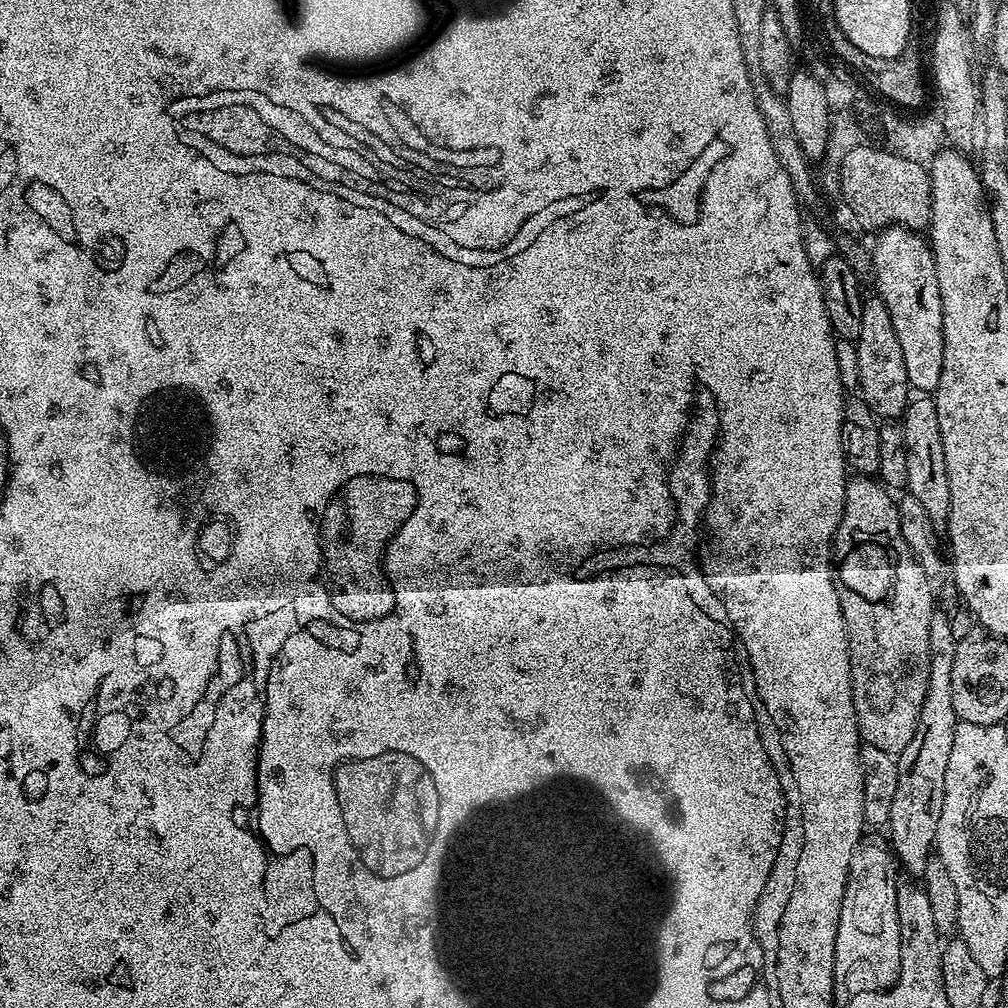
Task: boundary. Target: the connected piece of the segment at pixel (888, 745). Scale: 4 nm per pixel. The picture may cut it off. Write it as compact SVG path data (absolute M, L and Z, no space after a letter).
M856 474L849 479L844 517L836 531L840 565L835 565L834 575L842 618L846 622L852 701L860 739L870 746L878 746L878 750L898 754L906 750L910 738L914 738L922 702L926 702L926 686L930 682L930 618L934 605L929 573L916 561L902 538L900 509L892 496L893 493L871 475Z

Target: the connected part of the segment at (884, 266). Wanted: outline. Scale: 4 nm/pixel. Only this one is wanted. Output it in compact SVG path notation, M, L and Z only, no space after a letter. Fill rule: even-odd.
M893 226L885 228L875 237L876 248L871 249L872 271L876 276L875 295L890 310L890 319L894 321L894 331L898 333L898 343L902 346L902 358L906 362L906 378L917 393L935 393L942 378L942 354L944 353L944 327L942 326L942 294L938 286L938 270L934 262L931 243L924 240L919 231Z

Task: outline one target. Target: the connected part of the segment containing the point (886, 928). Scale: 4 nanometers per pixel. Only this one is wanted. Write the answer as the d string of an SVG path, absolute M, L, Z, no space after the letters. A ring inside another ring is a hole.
M883 839L867 840L856 845L840 907L832 971L837 993L884 992L894 987L900 973L902 942L896 893L898 861Z

